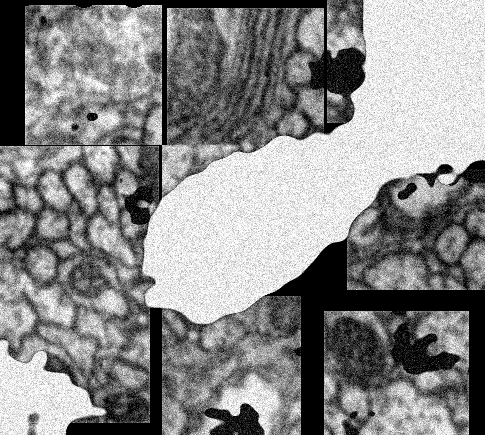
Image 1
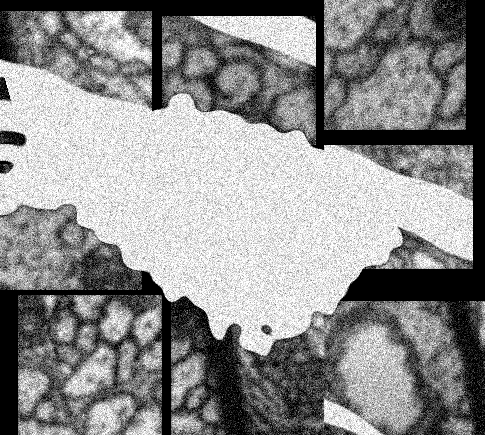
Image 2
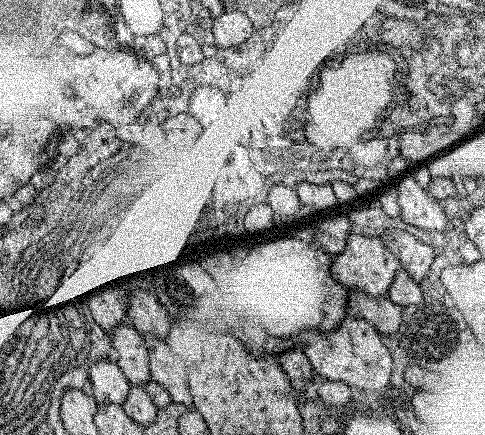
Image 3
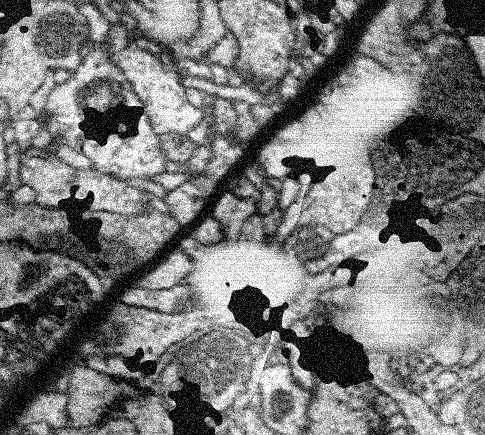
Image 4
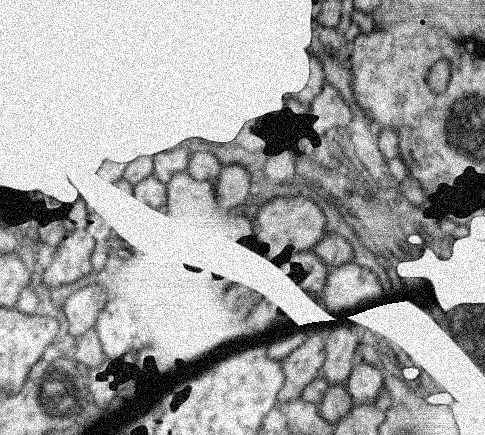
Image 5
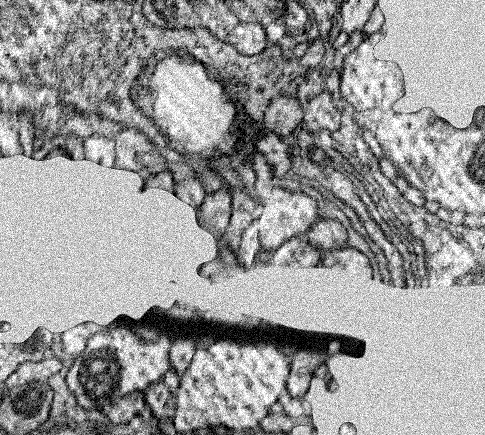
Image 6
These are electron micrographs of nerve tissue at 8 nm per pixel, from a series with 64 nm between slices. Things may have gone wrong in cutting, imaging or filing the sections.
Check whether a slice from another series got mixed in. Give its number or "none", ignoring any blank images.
4

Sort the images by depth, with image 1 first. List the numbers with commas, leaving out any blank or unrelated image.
1, 6, 2, 5, 3

